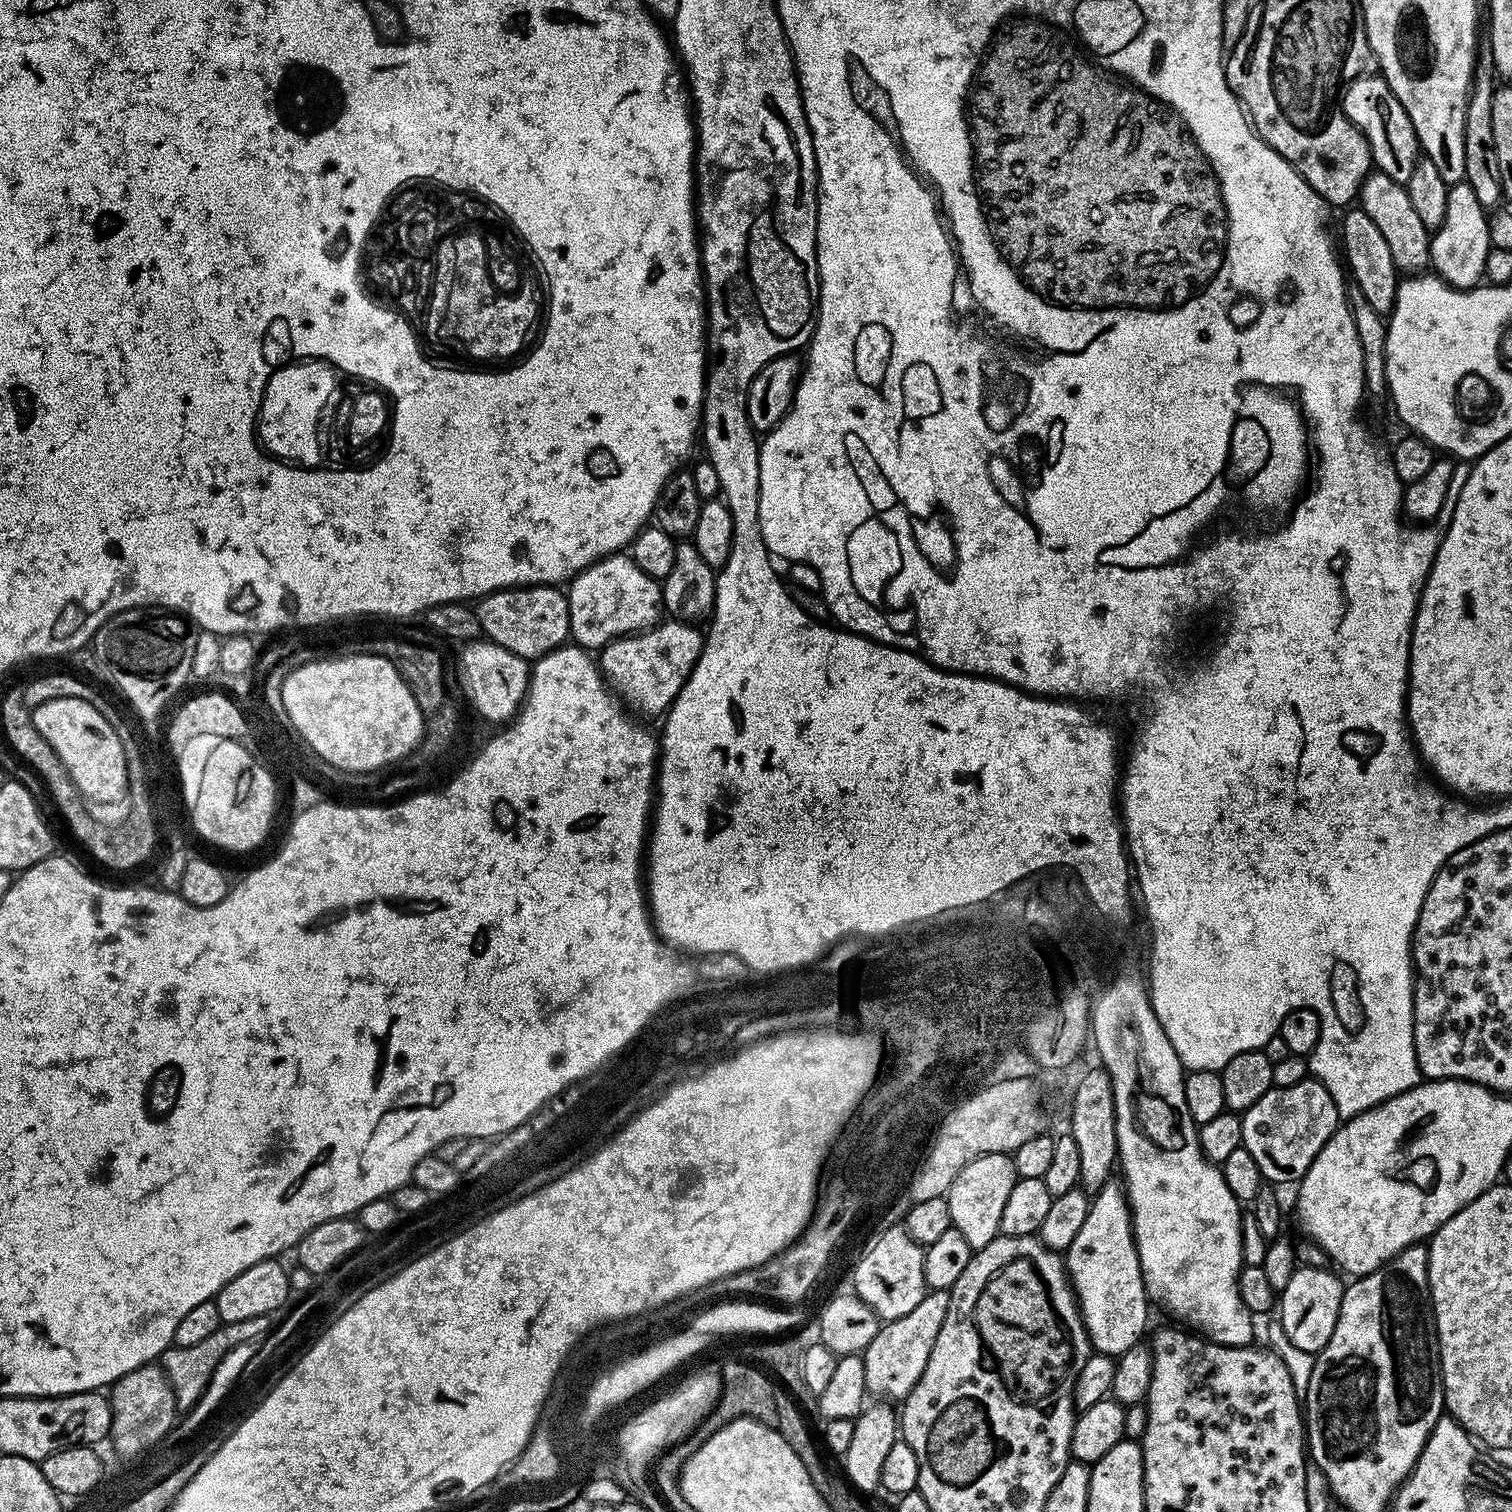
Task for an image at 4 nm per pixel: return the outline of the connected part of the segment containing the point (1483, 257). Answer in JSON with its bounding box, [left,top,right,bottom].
[1428,182,1494,288]

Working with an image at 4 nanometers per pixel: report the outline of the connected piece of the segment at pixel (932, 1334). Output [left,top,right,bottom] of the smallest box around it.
[862,1290,948,1402]

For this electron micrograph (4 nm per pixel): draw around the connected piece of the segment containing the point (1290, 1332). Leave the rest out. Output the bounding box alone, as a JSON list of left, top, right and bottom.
[1279,1266,1346,1352]

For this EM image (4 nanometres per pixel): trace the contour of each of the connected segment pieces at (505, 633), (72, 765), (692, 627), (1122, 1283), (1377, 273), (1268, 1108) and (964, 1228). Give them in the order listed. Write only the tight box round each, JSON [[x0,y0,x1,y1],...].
[[474,584,570,662],[32,698,128,800],[599,618,705,718],[1063,1179,1150,1358],[1340,206,1398,317],[1242,1078,1341,1186],[946,1153,1014,1250]]

